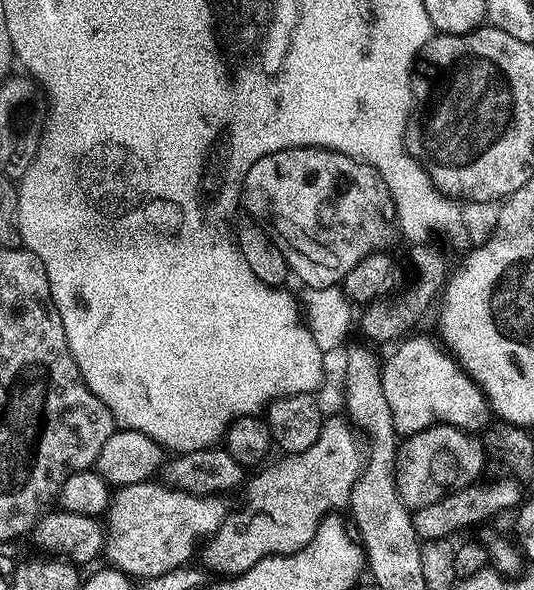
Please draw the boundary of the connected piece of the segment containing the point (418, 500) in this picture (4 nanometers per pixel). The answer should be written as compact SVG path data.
M439 423L415 435L405 436L399 442L396 457L396 489L408 508L432 505L453 491L469 487L479 482L482 466L488 463L488 456L477 434L461 427L449 427Z

